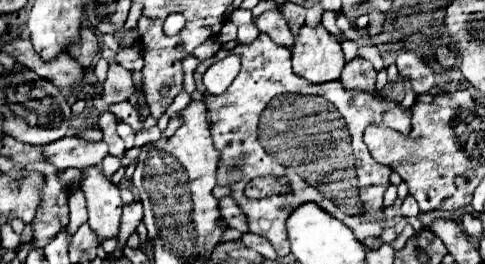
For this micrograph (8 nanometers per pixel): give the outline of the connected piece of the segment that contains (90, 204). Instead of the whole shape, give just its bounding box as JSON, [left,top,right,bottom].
[80,167,122,239]

